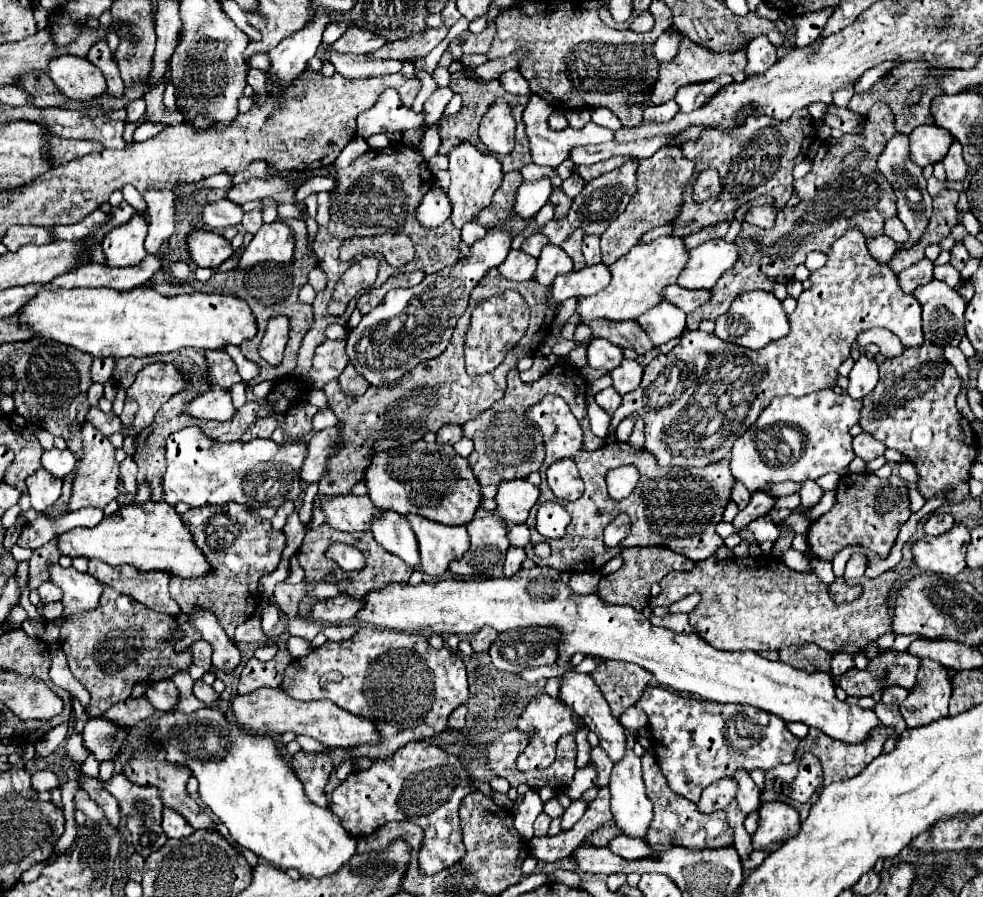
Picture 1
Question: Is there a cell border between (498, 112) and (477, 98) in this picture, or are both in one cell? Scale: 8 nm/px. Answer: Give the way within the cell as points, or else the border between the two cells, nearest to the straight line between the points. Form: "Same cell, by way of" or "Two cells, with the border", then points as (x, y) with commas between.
Two cells, with the border (482, 146), (479, 135), (481, 119), (484, 117), (484, 114), (486, 114), (486, 112), (488, 111), (488, 108), (497, 99), (500, 99)

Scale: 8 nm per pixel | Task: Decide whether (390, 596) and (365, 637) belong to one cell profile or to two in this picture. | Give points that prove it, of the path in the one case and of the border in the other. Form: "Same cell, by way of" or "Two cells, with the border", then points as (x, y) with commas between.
Two cells, with the border (360, 627), (373, 626), (381, 629), (397, 630), (400, 632), (404, 631), (405, 633), (423, 632), (428, 636)

